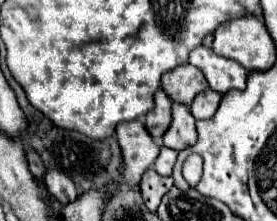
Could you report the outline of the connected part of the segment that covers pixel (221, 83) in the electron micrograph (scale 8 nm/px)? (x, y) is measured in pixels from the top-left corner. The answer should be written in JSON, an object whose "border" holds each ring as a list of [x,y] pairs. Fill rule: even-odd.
{"border":[[[196,46],[190,52],[190,64],[200,68],[212,90],[224,94],[228,90],[242,90],[246,86],[246,68],[242,64],[218,56],[206,46]]]}

